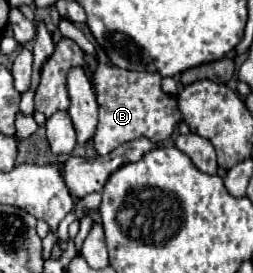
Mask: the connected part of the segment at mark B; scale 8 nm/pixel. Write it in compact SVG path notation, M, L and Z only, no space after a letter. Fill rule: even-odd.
M97 65L91 81L99 103L99 123L91 143L99 155L107 155L121 143L133 141L137 137L147 137L161 143L169 139L175 127L183 121L177 99L163 93L159 73L137 73L113 65Z

